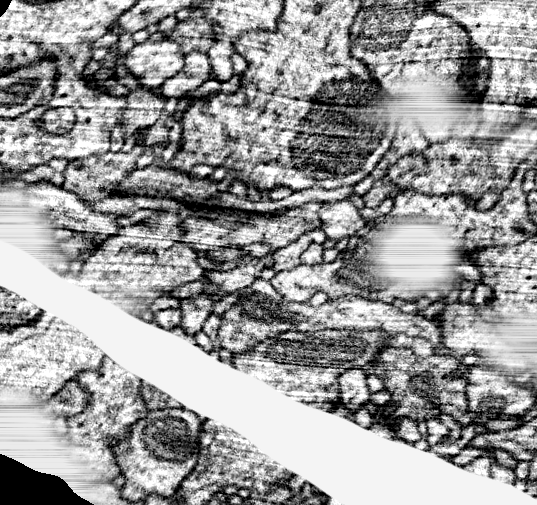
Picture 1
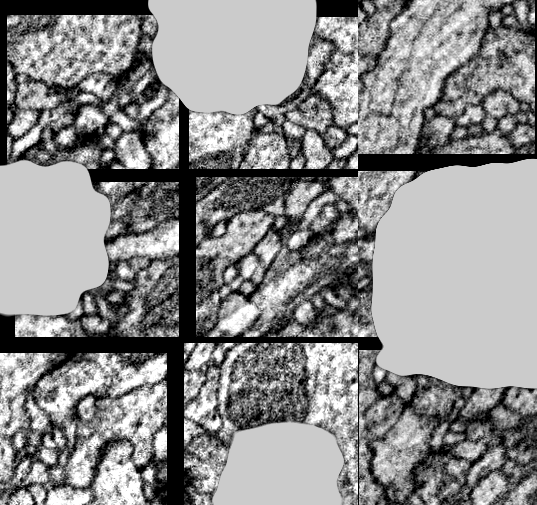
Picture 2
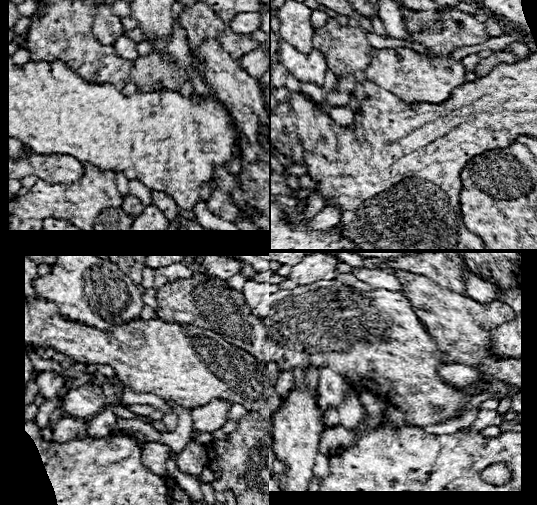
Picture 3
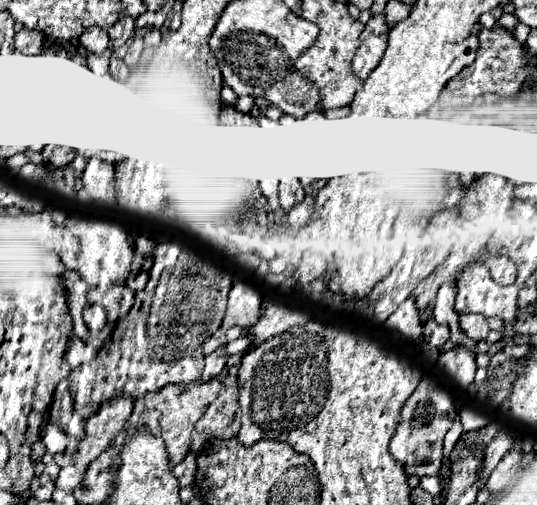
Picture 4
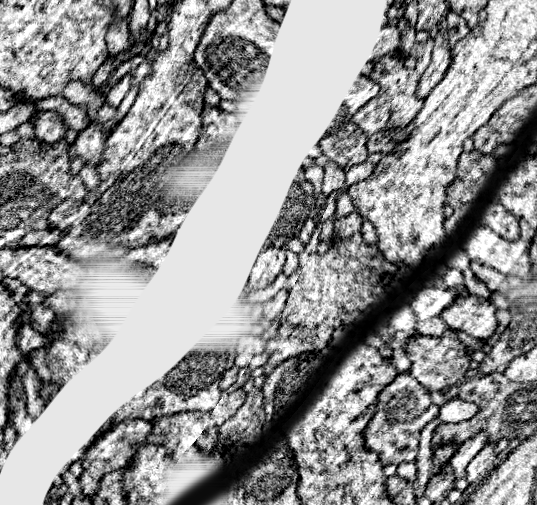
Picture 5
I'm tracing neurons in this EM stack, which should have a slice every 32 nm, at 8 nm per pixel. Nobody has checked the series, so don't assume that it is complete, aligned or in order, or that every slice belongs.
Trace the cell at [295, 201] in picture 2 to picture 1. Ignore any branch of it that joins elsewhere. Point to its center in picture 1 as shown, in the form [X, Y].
[230, 281]

